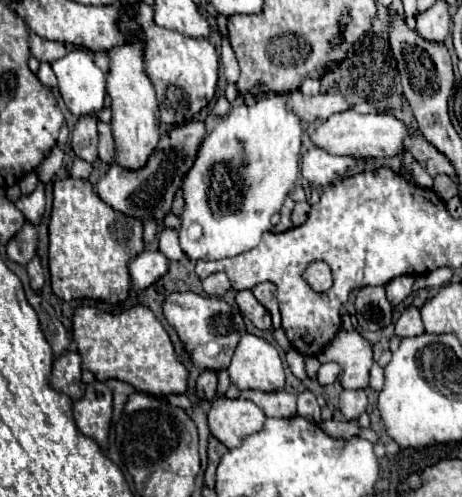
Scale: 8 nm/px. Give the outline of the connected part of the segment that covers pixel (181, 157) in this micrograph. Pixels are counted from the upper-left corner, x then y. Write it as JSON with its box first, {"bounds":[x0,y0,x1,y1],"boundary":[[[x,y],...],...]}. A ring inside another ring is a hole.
{"bounds":[94,122,206,222],"boundary":[[[188,122],[184,126],[178,126],[170,132],[166,132],[160,138],[154,154],[150,156],[150,160],[146,164],[146,168],[142,168],[138,172],[130,172],[126,168],[120,168],[120,166],[112,164],[110,170],[96,182],[96,186],[94,186],[96,194],[108,206],[112,206],[114,210],[124,212],[128,216],[140,218],[144,222],[148,218],[162,220],[170,212],[172,198],[180,190],[182,176],[194,164],[194,158],[196,158],[196,152],[198,152],[198,146],[200,146],[204,134],[206,134],[204,122]]]}

